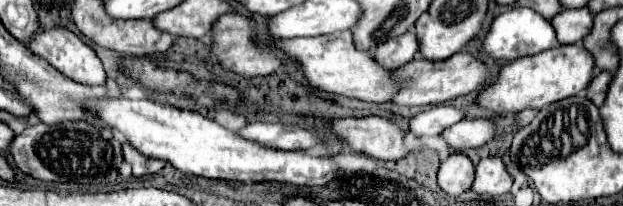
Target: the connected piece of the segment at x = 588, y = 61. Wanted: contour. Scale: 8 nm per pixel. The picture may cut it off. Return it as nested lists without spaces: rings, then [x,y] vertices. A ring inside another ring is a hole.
[[[582,43],[558,45],[544,53],[506,63],[496,83],[482,89],[476,101],[498,115],[518,113],[528,107],[542,109],[554,101],[560,101],[576,95],[578,91],[584,91],[592,79],[594,79],[594,63],[592,63],[592,55],[584,51],[584,45]]]

